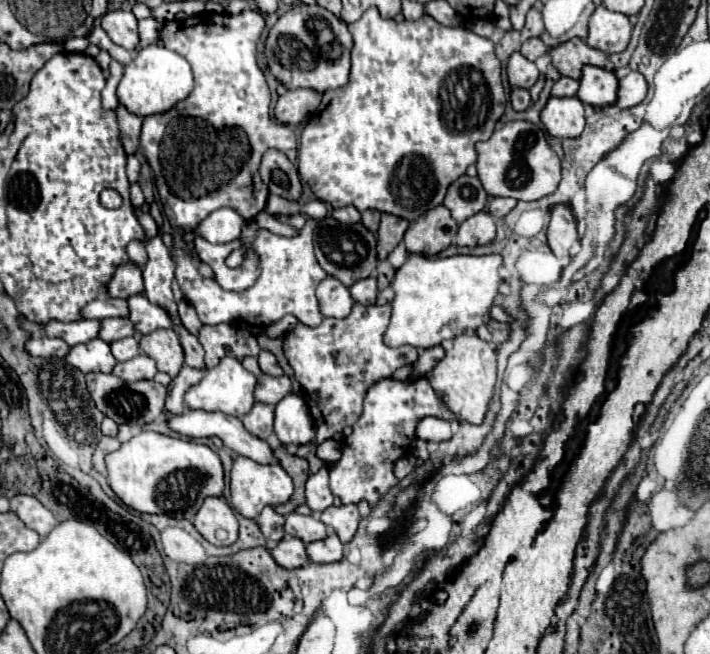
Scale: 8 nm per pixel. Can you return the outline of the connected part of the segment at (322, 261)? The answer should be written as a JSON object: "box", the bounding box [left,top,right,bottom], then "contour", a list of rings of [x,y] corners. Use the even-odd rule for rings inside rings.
{"box":[315,217,377,287],"contour":[[[325,217],[319,221],[315,229],[315,257],[327,275],[341,279],[345,287],[351,287],[357,279],[367,279],[375,273],[377,267],[377,239],[371,231],[367,231],[361,223],[341,225],[333,217]]]}

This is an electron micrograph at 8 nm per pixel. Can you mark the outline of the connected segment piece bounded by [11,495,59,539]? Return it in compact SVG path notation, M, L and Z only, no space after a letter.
M15 495L11 499L11 509L13 513L17 513L17 517L33 531L39 533L41 539L45 539L49 535L49 531L53 531L53 527L57 527L57 519L53 517L53 513L49 509L45 509L35 497L31 495Z

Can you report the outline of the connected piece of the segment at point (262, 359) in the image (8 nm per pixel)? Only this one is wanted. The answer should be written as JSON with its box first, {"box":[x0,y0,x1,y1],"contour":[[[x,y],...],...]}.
{"box":[259,351,283,377],"contour":[[[269,351],[259,353],[259,367],[265,375],[271,375],[271,377],[281,377],[283,375],[283,369],[277,365],[277,359]]]}

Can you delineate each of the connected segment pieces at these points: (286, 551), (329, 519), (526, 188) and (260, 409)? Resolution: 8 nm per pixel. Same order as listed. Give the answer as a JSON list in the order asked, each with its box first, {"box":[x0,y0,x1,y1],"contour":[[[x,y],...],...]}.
[{"box":[271,537,309,569],"contour":[[[295,537],[281,539],[279,545],[271,551],[271,555],[285,569],[299,569],[309,563],[309,557],[305,555],[305,543]]]},{"box":[319,505,359,543],"contour":[[[341,505],[341,507],[329,507],[325,509],[319,519],[327,525],[333,527],[333,531],[337,533],[337,537],[341,539],[341,543],[349,543],[353,541],[355,533],[357,533],[357,525],[359,525],[359,511],[357,505]]]},{"box":[477,121,561,201],"contour":[[[509,121],[489,141],[477,143],[477,171],[485,191],[493,197],[537,201],[551,195],[561,181],[561,161],[545,139],[545,131],[529,121]]]},{"box":[243,403,275,439],"contour":[[[255,403],[251,413],[243,417],[245,429],[261,439],[269,439],[273,435],[273,421],[275,421],[275,407],[267,403]]]}]

